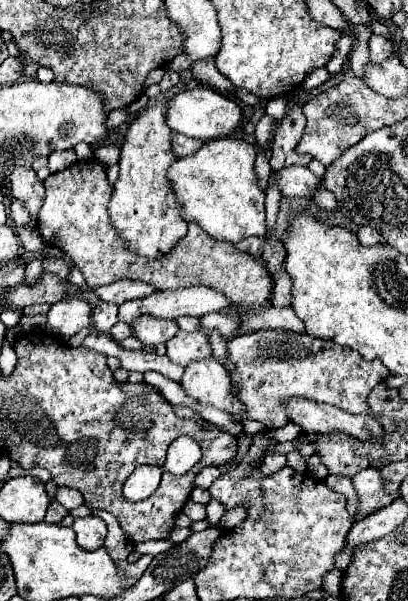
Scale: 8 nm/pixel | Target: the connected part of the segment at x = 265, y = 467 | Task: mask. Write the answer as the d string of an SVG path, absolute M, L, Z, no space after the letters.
M285 454L265 455L261 464L261 471L264 476L269 476L286 466Z

